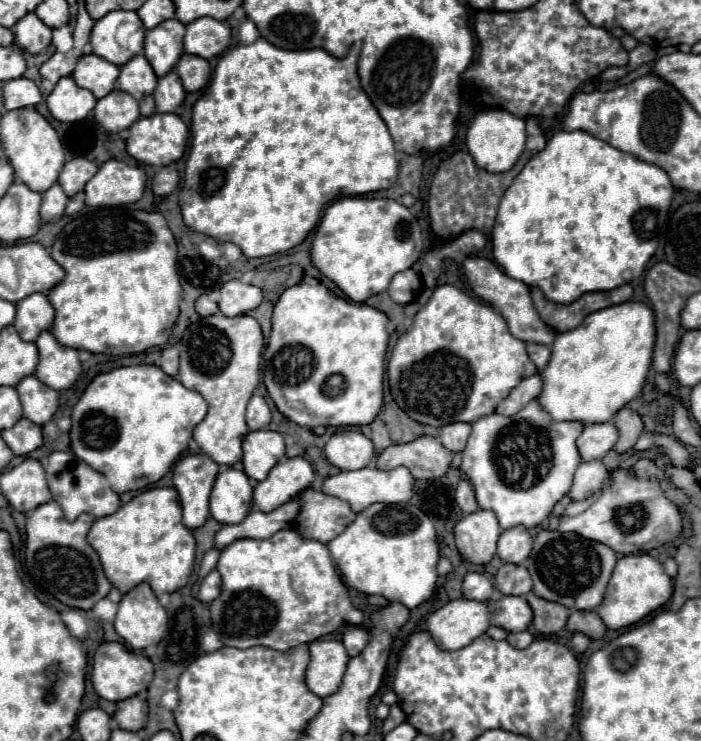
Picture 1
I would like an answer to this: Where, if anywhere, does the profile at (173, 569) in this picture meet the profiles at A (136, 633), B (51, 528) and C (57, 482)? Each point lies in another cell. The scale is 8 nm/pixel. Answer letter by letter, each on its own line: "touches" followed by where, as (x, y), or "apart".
A: touches (150, 588)
B: touches (98, 554)
C: touches (109, 514)

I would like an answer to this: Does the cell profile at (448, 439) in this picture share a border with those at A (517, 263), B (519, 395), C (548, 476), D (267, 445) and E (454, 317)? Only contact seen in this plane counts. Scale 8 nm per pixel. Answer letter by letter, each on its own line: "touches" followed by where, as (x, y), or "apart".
A: apart
B: apart
C: touches (468, 437)
D: apart
E: touches (455, 422)

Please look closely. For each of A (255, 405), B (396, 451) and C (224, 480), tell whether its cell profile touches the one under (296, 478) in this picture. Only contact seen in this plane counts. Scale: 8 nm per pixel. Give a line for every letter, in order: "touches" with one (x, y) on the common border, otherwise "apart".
A: apart
B: apart
C: touches (252, 495)

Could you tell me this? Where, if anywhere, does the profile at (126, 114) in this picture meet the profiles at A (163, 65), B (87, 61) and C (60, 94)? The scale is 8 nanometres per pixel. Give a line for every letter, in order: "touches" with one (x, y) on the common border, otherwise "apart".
A: apart
B: touches (108, 93)
C: touches (93, 108)

